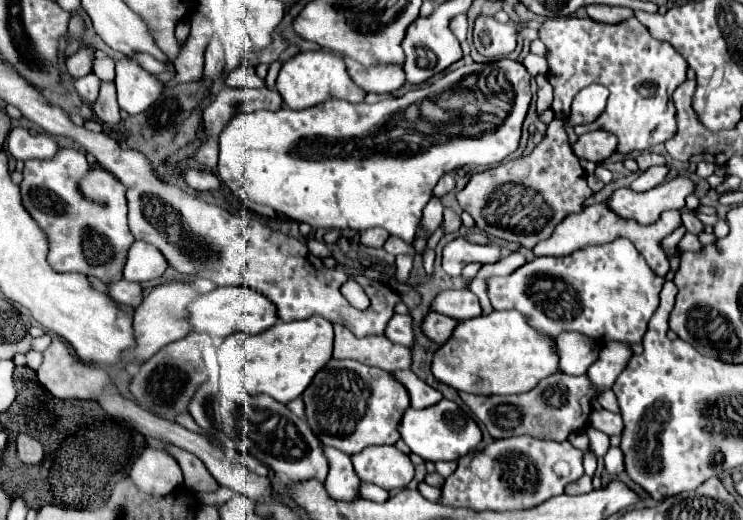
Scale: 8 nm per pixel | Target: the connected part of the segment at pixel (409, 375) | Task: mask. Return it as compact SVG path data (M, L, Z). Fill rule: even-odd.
M395 370L395 372L391 372L391 376L407 390L407 394L411 398L411 408L427 408L431 404L437 404L443 398L441 392L427 386L411 370Z

